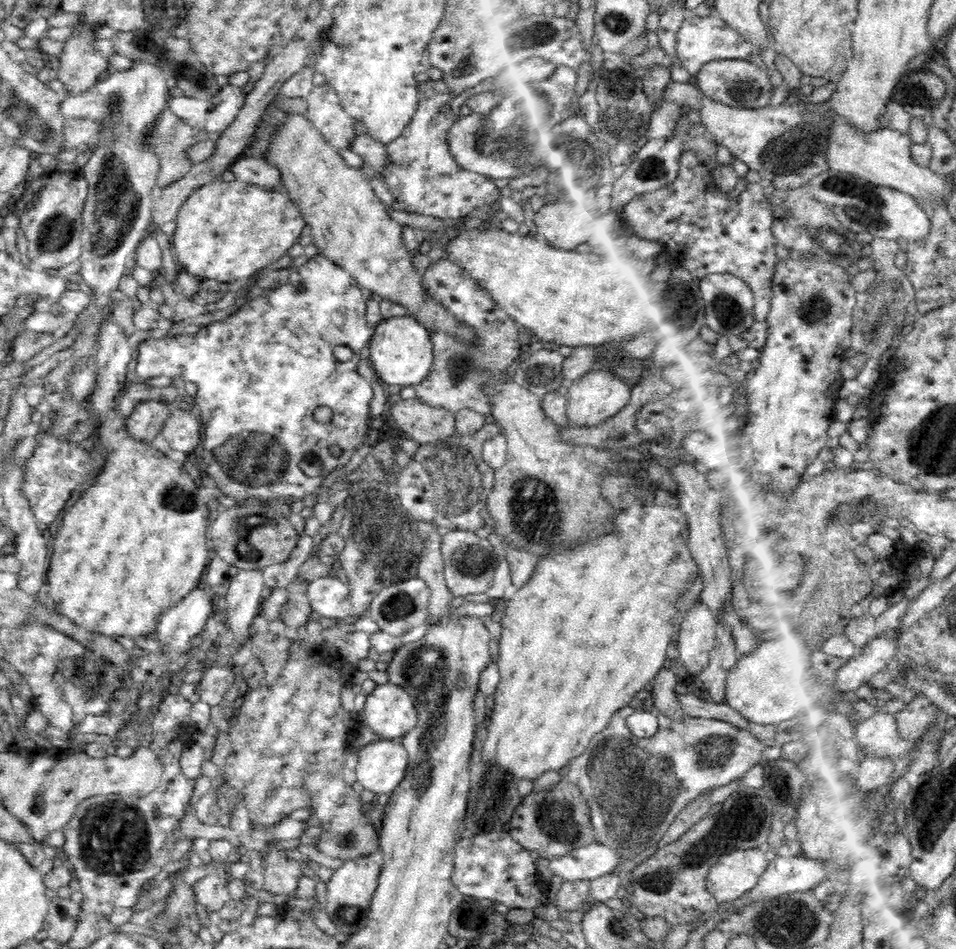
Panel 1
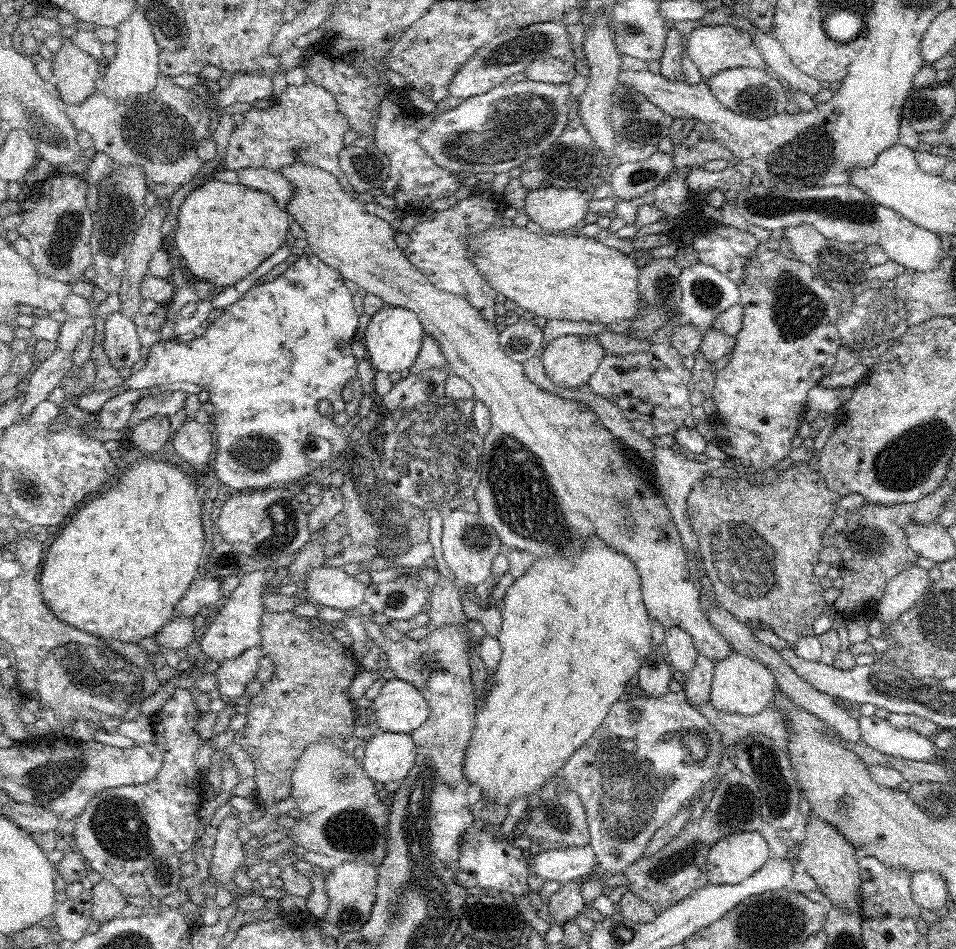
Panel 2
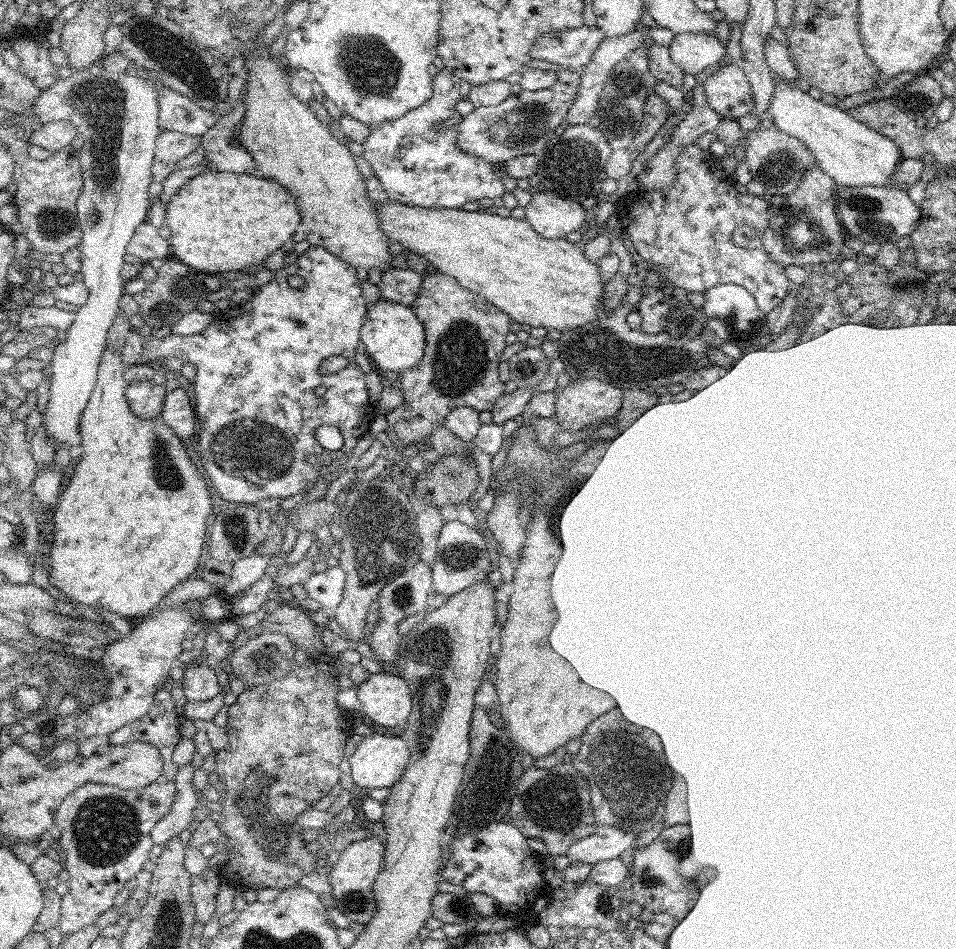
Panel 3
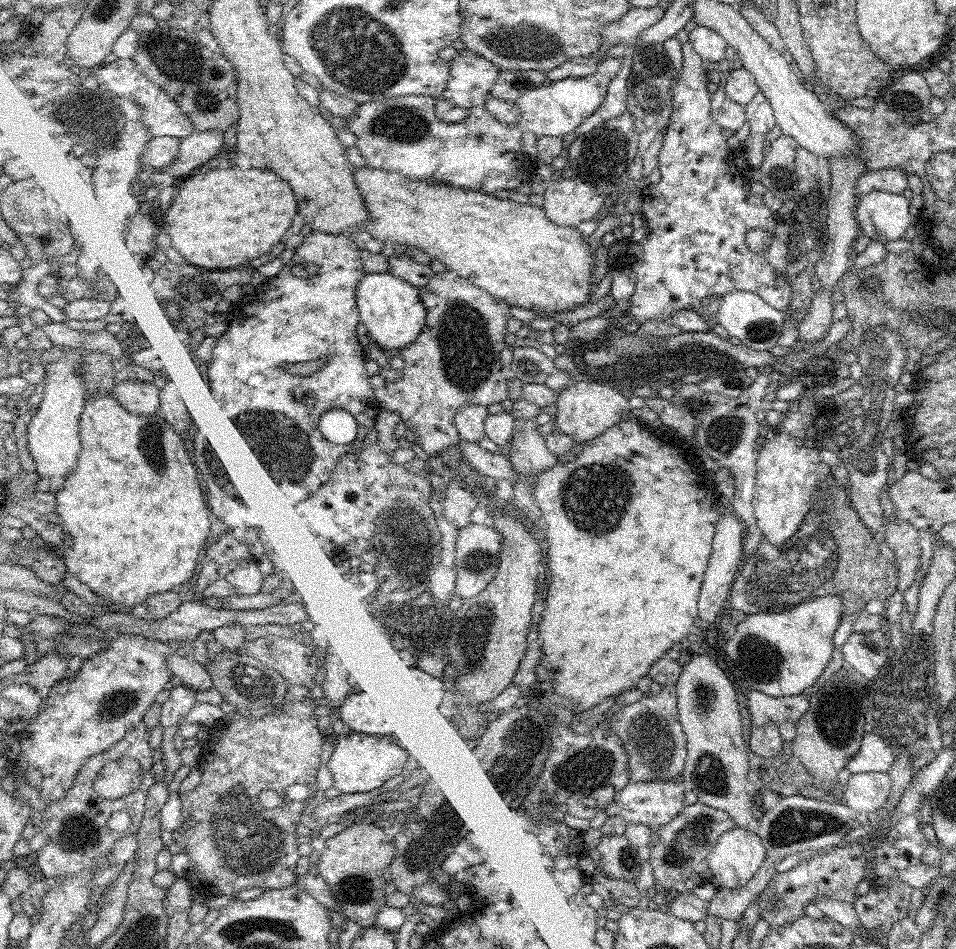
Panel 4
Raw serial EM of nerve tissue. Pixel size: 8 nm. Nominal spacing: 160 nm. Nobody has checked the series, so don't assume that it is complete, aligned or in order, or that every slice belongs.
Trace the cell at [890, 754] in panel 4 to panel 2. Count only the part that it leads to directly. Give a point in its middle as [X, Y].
[906, 745]

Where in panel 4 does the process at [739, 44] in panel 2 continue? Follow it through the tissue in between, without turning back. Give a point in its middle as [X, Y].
[712, 47]

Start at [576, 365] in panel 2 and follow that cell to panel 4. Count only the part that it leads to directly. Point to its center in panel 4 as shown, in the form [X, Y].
[586, 409]

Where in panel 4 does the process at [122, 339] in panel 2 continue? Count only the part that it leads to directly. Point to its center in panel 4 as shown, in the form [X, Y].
[124, 551]

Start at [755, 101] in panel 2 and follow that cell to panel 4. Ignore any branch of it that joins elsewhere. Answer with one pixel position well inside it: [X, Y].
[741, 87]

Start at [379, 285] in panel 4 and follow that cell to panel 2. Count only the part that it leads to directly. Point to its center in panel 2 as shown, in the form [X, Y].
[394, 340]

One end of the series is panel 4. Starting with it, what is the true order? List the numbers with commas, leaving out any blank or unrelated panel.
4, 3, 1, 2

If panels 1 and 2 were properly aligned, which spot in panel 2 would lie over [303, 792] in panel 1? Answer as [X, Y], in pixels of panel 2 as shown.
[309, 785]

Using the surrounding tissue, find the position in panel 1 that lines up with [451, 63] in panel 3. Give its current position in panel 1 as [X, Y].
[455, 71]

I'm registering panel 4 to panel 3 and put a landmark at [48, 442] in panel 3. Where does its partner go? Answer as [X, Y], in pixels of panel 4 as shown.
[47, 446]

